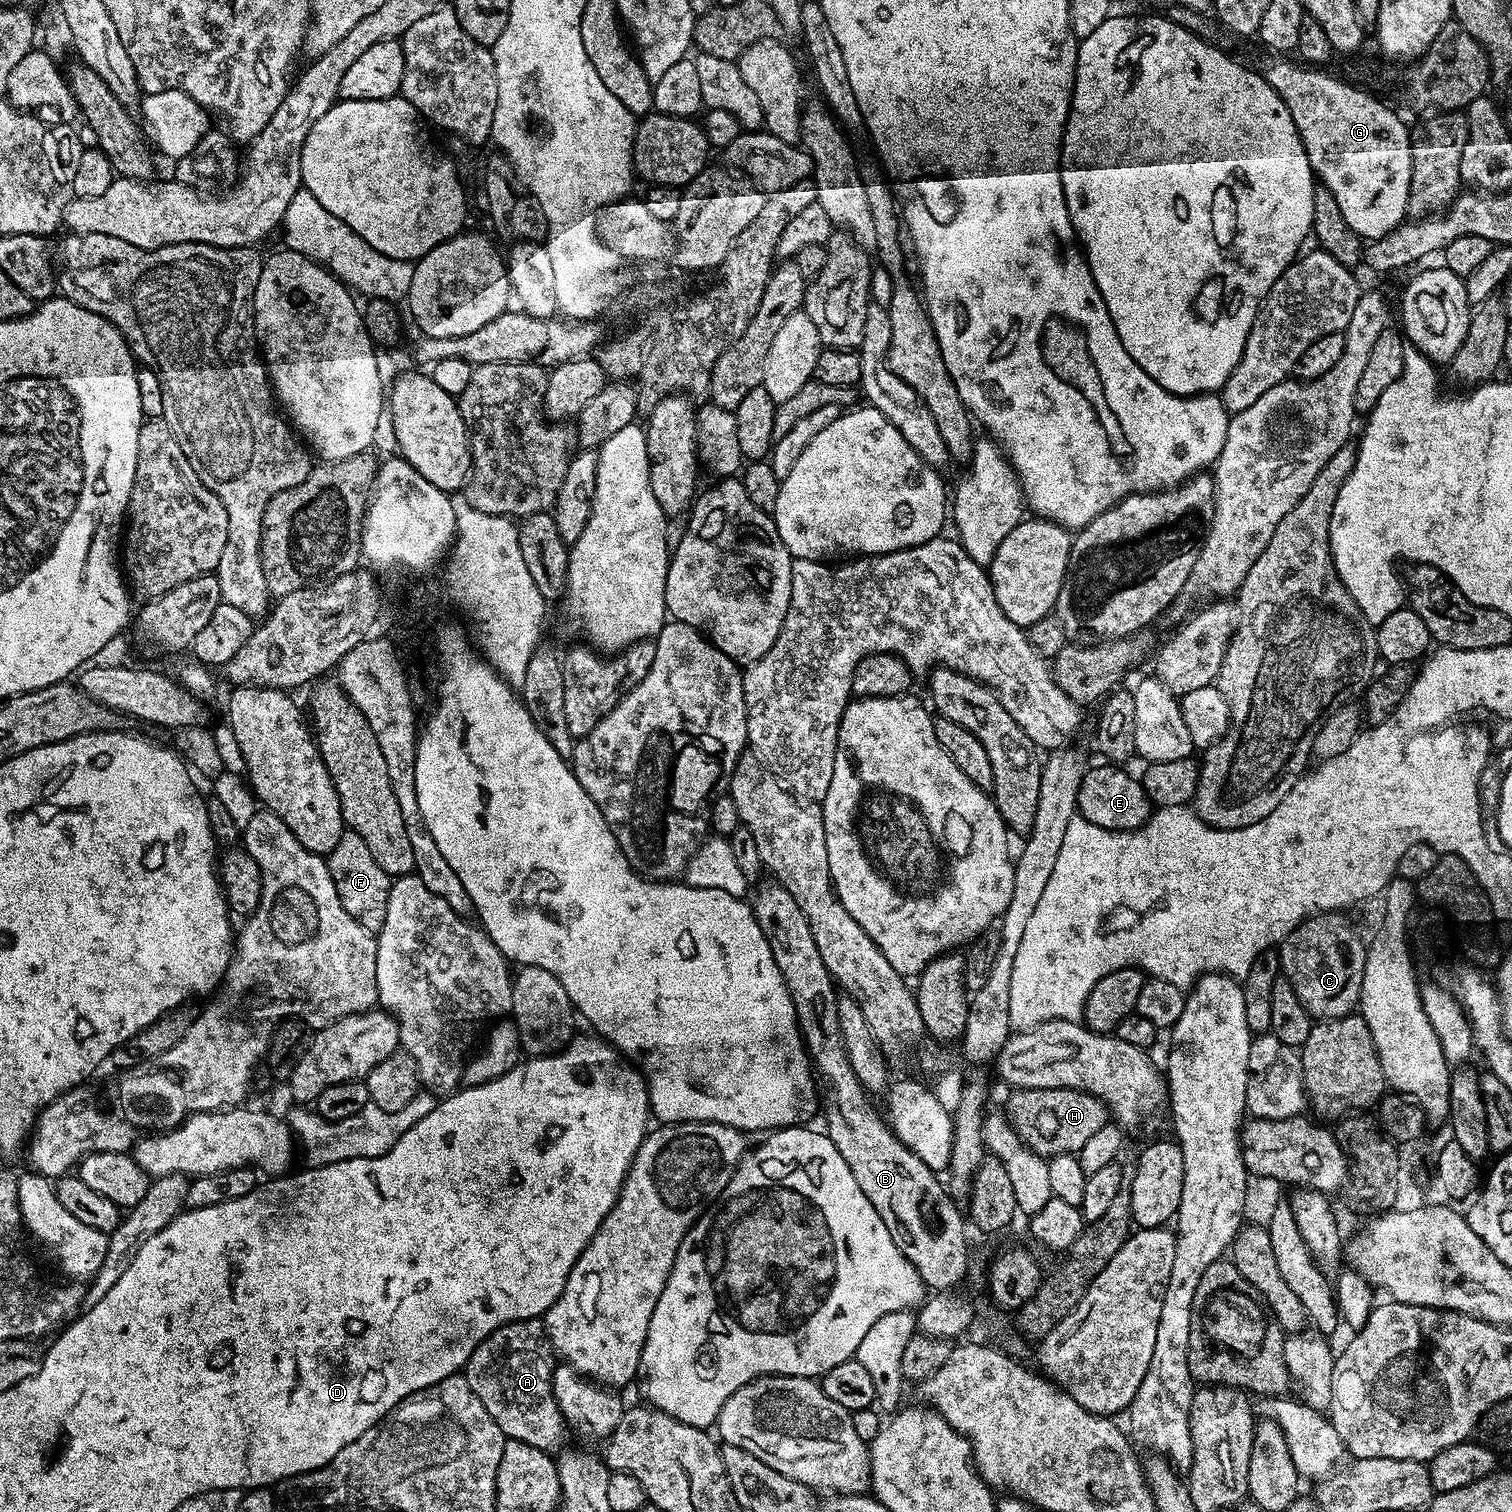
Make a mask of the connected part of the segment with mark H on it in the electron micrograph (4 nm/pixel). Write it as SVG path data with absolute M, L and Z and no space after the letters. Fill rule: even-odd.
M1017 1088L1011 1094L1006 1109L1007 1120L1025 1146L1045 1158L1062 1152L1079 1153L1086 1141L1110 1120L1105 1104L1089 1092L1073 1088Z

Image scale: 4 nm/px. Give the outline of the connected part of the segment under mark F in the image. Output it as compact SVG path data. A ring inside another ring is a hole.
M349 830L342 834L342 838L338 838L338 846L334 846L326 859L334 890L338 890L338 898L342 902L342 910L346 910L346 914L350 914L350 918L354 918L354 922L358 922L358 926L362 926L367 932L379 933L382 922L386 922L386 902L390 898L393 877L388 876L374 862L369 847L359 834Z

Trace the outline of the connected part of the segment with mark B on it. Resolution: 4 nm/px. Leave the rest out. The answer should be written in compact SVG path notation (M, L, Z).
M772 882L772 885L770 885L769 888L764 888L761 890L760 893L757 894L756 900L754 899L754 911L756 913L756 921L758 922L758 926L762 926L762 934L764 935L763 939L766 942L770 942L770 954L774 954L774 962L778 966L778 970L782 974L782 978L784 979L784 981L786 982L786 986L788 987L788 993L790 994L790 998L794 1002L794 1010L796 1011L796 1024L799 1025L800 1027L800 1036L803 1037L804 1039L804 1046L807 1051L809 1061L814 1069L815 1075L818 1077L818 1080L819 1080L819 1075L820 1075L820 1080L822 1083L824 1083L824 1092L822 1088L822 1100L824 1096L824 1124L825 1126L823 1125L823 1127L826 1129L826 1135L828 1135L828 1137L830 1138L830 1142L834 1142L834 1146L838 1150L838 1154L842 1154L842 1158L846 1158L846 1166L850 1166L850 1174L854 1174L854 1182L858 1182L858 1186L862 1186L862 1194L866 1194L866 1198L870 1198L870 1206L874 1206L874 1210L878 1210L878 1214L882 1218L882 1222L886 1222L886 1230L890 1230L890 1234L894 1238L894 1242L900 1247L904 1257L907 1258L908 1261L914 1265L914 1267L916 1267L916 1269L918 1270L918 1274L924 1280L925 1285L927 1285L929 1289L935 1290L936 1292L948 1292L949 1290L959 1289L956 1287L958 1287L959 1284L963 1282L964 1275L966 1275L968 1272L968 1228L969 1228L969 1225L966 1223L965 1213L962 1211L962 1208L959 1208L959 1206L956 1205L955 1202L952 1201L950 1197L948 1197L947 1190L944 1189L942 1185L940 1185L939 1178L936 1177L934 1173L932 1173L933 1165L929 1163L929 1161L927 1160L918 1158L918 1154L914 1154L913 1152L911 1152L910 1149L908 1149L906 1145L903 1144L903 1142L901 1142L901 1140L898 1137L896 1137L895 1134L893 1134L892 1129L887 1119L885 1119L885 1117L882 1115L881 1109L879 1112L879 1110L876 1109L874 1105L872 1105L872 1103L874 1103L873 1097L867 1092L866 1089L864 1089L864 1087L862 1086L862 1082L858 1082L858 1074L854 1074L854 1066L850 1066L850 1058L846 1054L846 1046L842 1042L842 1026L838 1026L838 988L832 979L830 970L826 970L826 962L822 962L822 954L818 954L818 945L814 943L814 934L810 934L810 922L806 918L806 914L802 914L802 906L798 906L798 902L794 902L794 898L788 893L787 890L785 890L785 888L782 885L780 885L780 883Z

